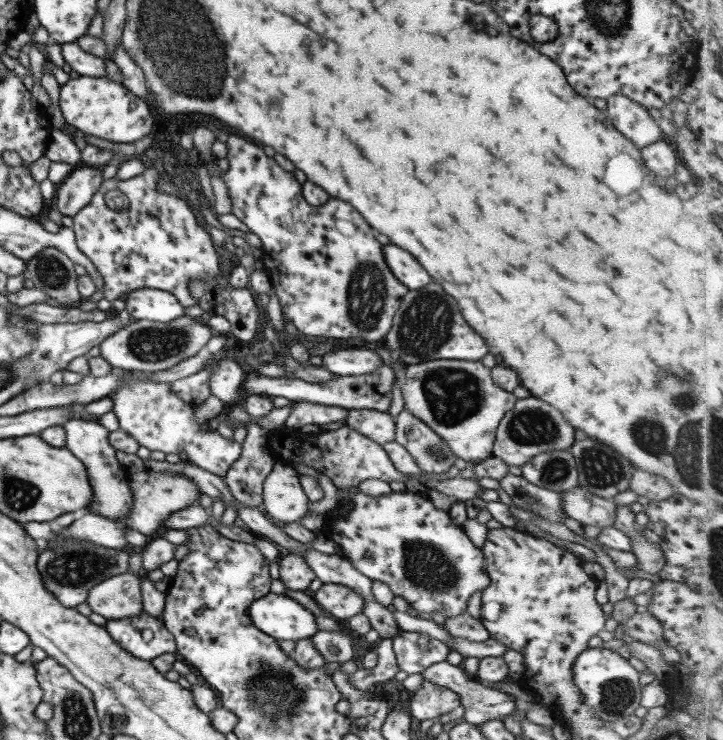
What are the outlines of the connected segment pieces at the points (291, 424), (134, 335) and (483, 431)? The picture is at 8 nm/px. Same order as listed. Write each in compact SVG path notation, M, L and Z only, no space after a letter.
M300 399L293 402L292 411L284 424L288 428L305 429L307 426L314 427L338 420L346 422L346 417L348 417L348 409L340 406L315 407L310 401Z
M185 315L172 320L172 322L154 322L136 320L134 323L110 333L100 342L95 353L97 356L108 360L113 368L122 370L139 370L143 373L152 373L158 370L168 370L182 360L190 358L204 348L214 335L208 325L196 321Z
M430 360L405 366L405 375L401 391L406 411L430 426L456 457L472 463L493 457L498 425L517 398L494 384L482 361Z

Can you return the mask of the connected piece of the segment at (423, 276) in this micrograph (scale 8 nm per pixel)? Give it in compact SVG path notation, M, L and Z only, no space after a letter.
M388 244L388 246L384 246L384 254L386 254L386 262L388 262L390 270L394 272L394 276L410 290L418 290L432 280L428 276L428 272L418 264L418 260L410 252L406 252L394 244Z

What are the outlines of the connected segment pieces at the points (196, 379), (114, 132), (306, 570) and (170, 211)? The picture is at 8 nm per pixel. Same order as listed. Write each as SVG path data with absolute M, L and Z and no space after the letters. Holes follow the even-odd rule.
M208 366L192 376L175 380L171 383L170 389L184 402L198 406L211 395L209 387L211 372L212 368Z
M79 75L79 77L70 78L60 86L58 105L68 125L74 126L79 132L88 136L106 138L112 142L124 142L124 144L138 142L144 136L148 136L154 126L152 112L145 100L130 94L123 84L112 81L106 76Z
M290 552L277 560L279 562L279 580L284 583L286 589L305 591L317 578L312 568L304 562L304 558L299 554Z
M146 168L146 172L144 174L138 174L138 176L134 176L129 178L128 180L118 179L118 177L114 176L109 179L104 179L100 188L94 193L90 204L87 204L76 214L73 216L73 230L75 232L75 242L77 248L94 263L94 267L98 269L100 275L102 275L102 279L104 279L104 288L103 294L104 298L109 301L116 300L118 296L125 292L129 293L132 290L140 290L140 288L154 288L156 290L165 290L166 292L170 292L170 294L174 294L174 296L178 299L178 302L181 303L183 307L188 308L188 306L194 306L198 301L194 301L194 297L192 297L192 293L190 293L190 280L213 280L216 279L220 274L220 262L218 260L219 256L213 242L211 240L210 234L198 224L198 220L196 220L196 216L194 212L190 210L190 206L182 200L182 198L162 192L158 190L158 182L160 179L158 176L153 174L153 168ZM112 190L120 190L122 194L126 194L128 197L128 202L130 205L128 209L120 209L120 210L112 210L106 205L106 200L104 196L106 196L106 192L112 192Z

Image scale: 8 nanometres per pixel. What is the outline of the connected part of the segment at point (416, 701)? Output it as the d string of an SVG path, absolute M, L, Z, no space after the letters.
M423 679L410 700L410 714L414 720L430 720L436 716L455 717L461 706L458 693L448 687Z

